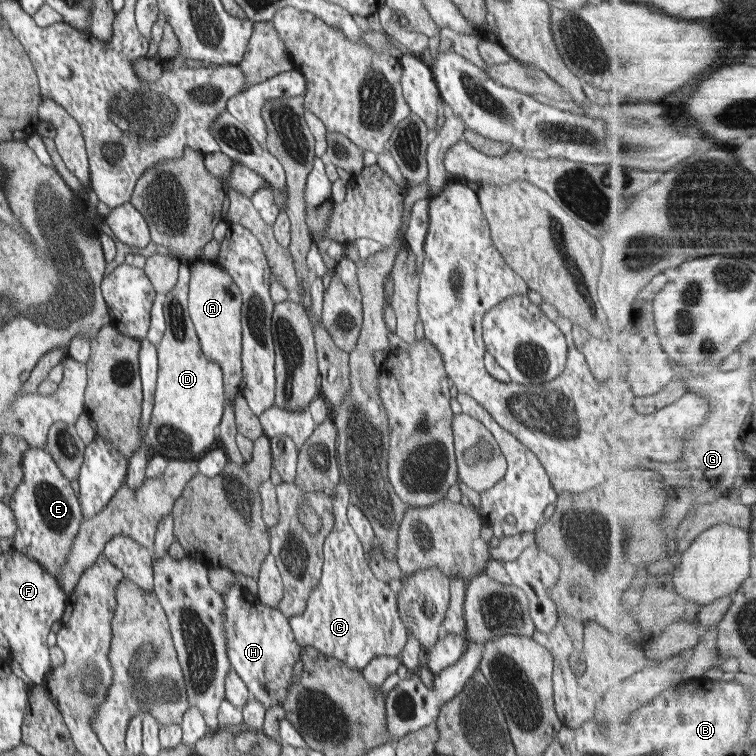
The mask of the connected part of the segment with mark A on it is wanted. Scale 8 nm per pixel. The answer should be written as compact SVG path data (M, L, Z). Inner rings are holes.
M191 262L188 292L188 314L194 324L202 352L210 362L216 362L222 370L225 390L225 406L234 405L234 396L242 383L242 328L241 290L235 280L214 262Z

